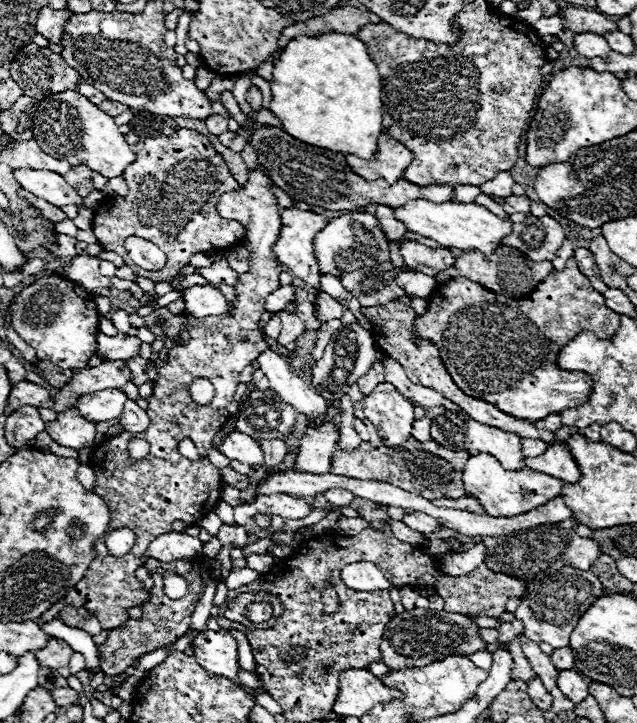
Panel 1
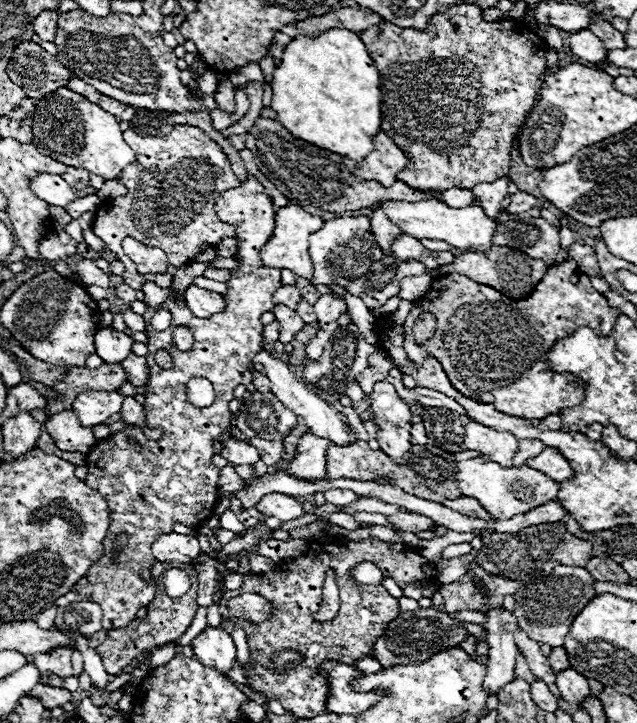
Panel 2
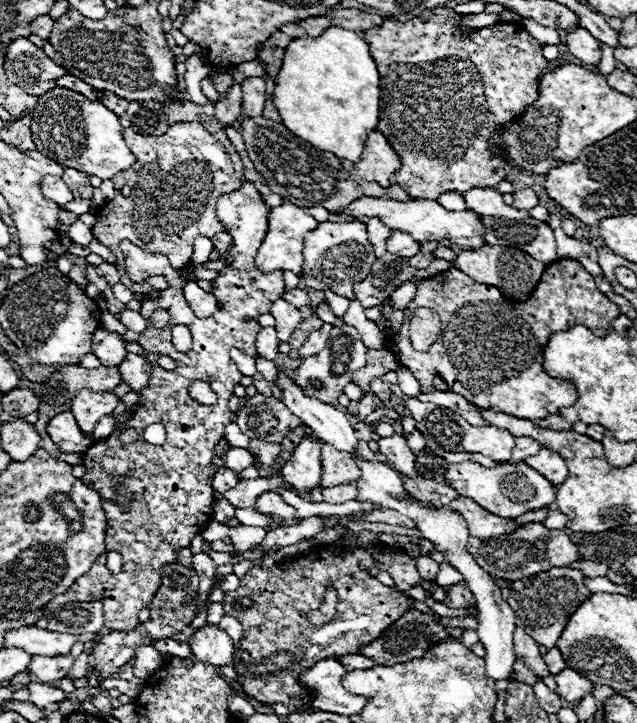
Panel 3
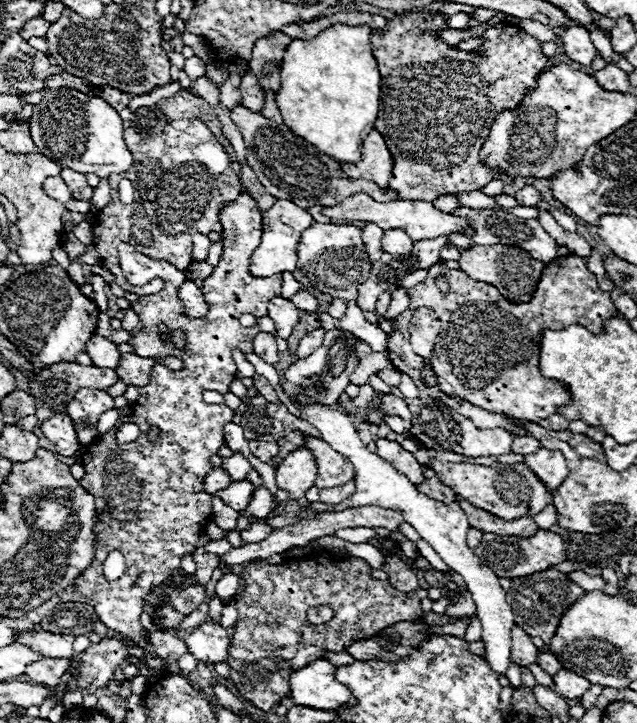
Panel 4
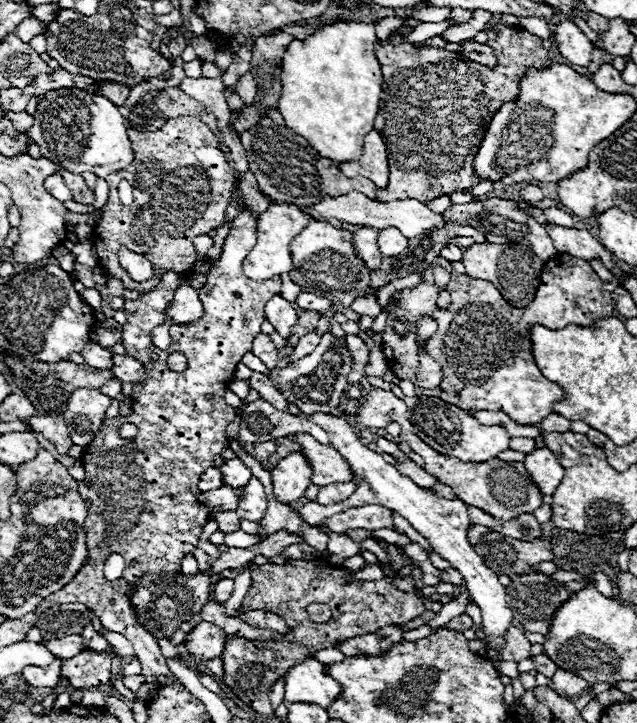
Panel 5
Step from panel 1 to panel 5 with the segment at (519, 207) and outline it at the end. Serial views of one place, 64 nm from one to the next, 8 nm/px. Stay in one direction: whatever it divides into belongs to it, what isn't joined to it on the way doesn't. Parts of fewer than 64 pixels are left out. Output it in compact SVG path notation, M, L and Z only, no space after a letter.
M528 184L528 186L524 186L524 188L520 190L520 198L522 198L524 202L528 202L528 204L534 204L534 202L538 202L538 200L544 198L544 192L542 192L542 188Z

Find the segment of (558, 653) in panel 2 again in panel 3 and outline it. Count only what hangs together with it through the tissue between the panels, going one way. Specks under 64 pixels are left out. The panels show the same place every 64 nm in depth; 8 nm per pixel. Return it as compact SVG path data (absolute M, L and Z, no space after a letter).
M558 648L548 650L548 654L544 654L544 660L548 662L548 668L552 670L552 674L558 674L560 670L566 668L566 662L564 662L564 658L562 658L562 654L560 654Z

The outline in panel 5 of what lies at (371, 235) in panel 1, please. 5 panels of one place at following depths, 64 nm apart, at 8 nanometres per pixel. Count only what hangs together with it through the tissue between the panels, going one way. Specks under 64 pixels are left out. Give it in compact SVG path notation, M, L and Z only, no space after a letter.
M312 220L290 244L294 270L290 272L292 282L302 288L326 292L336 296L342 306L350 306L358 296L370 288L370 270L354 250L354 232L336 228L328 222Z

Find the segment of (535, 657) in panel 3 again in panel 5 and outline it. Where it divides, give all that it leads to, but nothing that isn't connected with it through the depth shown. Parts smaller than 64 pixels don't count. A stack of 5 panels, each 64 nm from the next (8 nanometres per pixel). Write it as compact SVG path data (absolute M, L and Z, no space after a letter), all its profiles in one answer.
M510 626L508 632L506 632L506 650L502 652L502 658L504 660L514 660L514 662L532 658L530 648L532 648L532 644L526 640L524 632L518 630L516 626Z

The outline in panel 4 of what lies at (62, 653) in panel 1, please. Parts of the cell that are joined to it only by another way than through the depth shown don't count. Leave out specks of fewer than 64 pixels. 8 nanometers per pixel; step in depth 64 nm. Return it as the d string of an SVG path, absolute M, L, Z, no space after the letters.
M42 658L40 662L32 662L32 666L26 666L26 674L32 682L52 688L60 684L60 678L70 668L70 662L70 658Z

